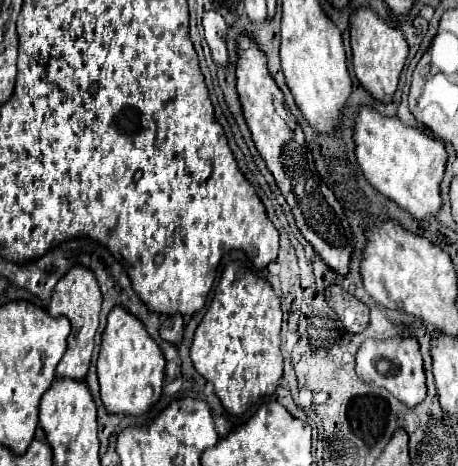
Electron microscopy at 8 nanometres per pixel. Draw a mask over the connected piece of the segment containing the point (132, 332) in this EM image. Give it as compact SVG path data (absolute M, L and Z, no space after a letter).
M115 306L107 318L107 328L103 332L97 360L97 376L101 386L101 400L109 414L141 416L151 410L163 392L165 358L161 348L147 334L141 320L137 320L121 306Z

